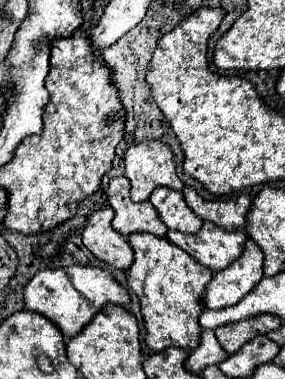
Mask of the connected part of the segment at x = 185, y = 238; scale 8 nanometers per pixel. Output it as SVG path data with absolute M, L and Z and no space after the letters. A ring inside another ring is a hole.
M205 221L203 227L193 235L169 231L167 239L197 259L201 265L219 271L241 255L247 235L245 231L227 231L215 223Z

